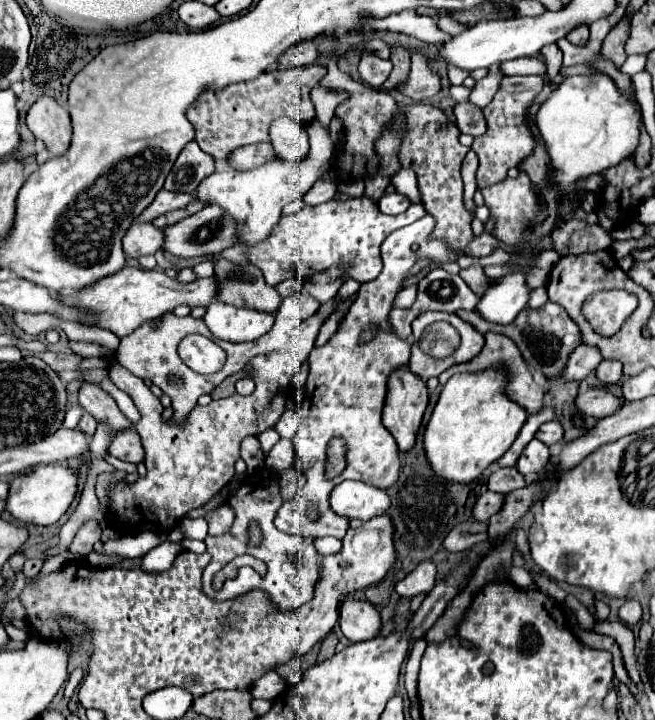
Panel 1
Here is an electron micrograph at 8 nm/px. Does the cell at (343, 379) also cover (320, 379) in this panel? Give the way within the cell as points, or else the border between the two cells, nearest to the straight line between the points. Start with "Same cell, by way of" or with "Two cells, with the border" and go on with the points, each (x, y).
Same cell, by way of (331, 384)

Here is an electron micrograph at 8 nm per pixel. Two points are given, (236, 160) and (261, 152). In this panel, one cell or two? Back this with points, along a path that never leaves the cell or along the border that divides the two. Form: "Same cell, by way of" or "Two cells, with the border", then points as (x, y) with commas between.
Same cell, by way of (258, 158)

